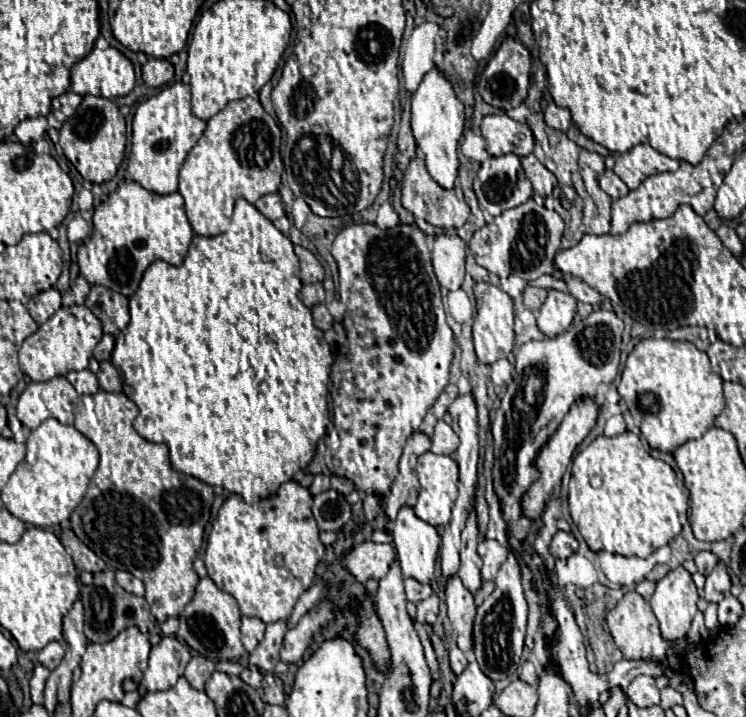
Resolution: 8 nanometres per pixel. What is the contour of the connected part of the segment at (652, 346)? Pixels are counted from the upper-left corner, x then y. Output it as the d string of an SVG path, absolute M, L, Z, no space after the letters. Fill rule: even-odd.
M647 337L629 353L617 389L651 449L673 453L685 441L699 439L713 427L713 419L725 407L721 383L723 379L711 367L707 353L689 341Z

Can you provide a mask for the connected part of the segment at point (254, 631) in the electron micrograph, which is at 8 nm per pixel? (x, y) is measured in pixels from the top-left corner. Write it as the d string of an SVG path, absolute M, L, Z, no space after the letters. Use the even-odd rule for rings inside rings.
M243 617L241 641L249 653L257 647L257 643L263 639L263 635L265 635L265 623L263 621L259 621L257 617Z

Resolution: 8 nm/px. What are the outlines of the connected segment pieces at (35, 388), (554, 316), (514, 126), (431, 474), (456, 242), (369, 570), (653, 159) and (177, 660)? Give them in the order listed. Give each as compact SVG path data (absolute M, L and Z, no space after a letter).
M53 377L51 381L29 383L17 403L19 421L37 429L45 419L55 417L61 423L73 423L73 407L79 403L79 395L65 377Z
M549 289L549 295L537 315L539 331L547 337L555 337L567 331L567 327L573 323L573 317L575 317L575 305L577 301L569 293Z
M487 115L481 121L481 133L487 141L487 151L495 157L515 153L527 157L533 151L533 133L525 123L513 121L509 115Z
M431 451L417 459L417 475L421 481L421 491L415 515L433 527L447 525L451 519L451 509L457 499L459 469L449 455L435 455Z
M437 235L431 259L441 287L449 291L459 289L465 277L465 241L457 235Z
M363 541L341 559L341 565L347 573L351 573L359 583L367 583L369 579L383 579L391 561L395 559L395 549L389 543L377 545L373 541Z
M639 143L627 153L619 155L613 171L623 179L629 189L637 189L641 181L649 175L657 175L663 171L677 171L679 161L671 159L659 151L655 151L647 143Z
M173 635L163 637L157 645L151 647L149 667L139 685L139 693L143 695L145 691L165 691L173 687L183 675L189 659L191 651L185 643L181 643Z

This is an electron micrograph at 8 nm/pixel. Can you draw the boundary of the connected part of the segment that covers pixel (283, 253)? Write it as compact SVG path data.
M239 197L239 201L235 201L231 227L225 233L213 237L195 235L189 245L189 253L183 259L183 265L175 267L165 261L153 261L147 267L147 273L143 275L139 289L129 297L131 321L127 329L117 335L115 349L111 353L111 363L117 367L123 381L123 393L139 407L139 415L133 421L135 431L147 441L165 443L169 447L173 469L193 475L207 485L217 485L231 493L237 493L251 505L259 503L259 499L263 497L273 495L279 489L279 485L291 481L297 471L307 469L315 455L315 445L323 437L329 424L327 383L333 355L327 341L321 335L323 331L319 331L313 325L311 309L307 309L299 299L301 281L297 277L297 265L293 261L297 261L297 255L293 253L293 243L289 241L289 237L283 235L267 217L263 217L263 213L255 209L255 205Z

